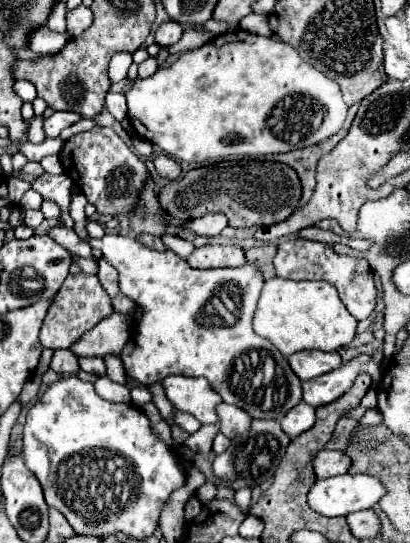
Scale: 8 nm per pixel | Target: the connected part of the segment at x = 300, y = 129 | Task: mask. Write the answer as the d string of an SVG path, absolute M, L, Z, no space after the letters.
M241 28L237 30L229 30L217 38L213 38L211 42L207 42L205 46L197 48L197 50L187 50L183 52L169 68L159 68L153 76L149 78L137 78L131 88L125 92L127 96L127 106L129 106L129 120L131 120L131 126L135 128L135 132L149 140L151 144L159 146L165 154L171 154L182 168L182 173L185 174L191 169L198 168L205 164L213 164L215 162L238 160L243 156L263 156L263 154L277 154L277 152L291 152L291 150L297 150L297 148L303 148L303 146L311 146L311 144L319 144L323 140L327 140L329 136L333 136L345 116L347 116L347 104L343 102L341 98L341 92L339 92L339 86L329 80L325 74L321 74L319 70L315 70L311 64L307 64L299 52L285 44L285 42L279 42L275 38L267 38L267 36L259 36L259 34L251 34L251 32L245 32Z

